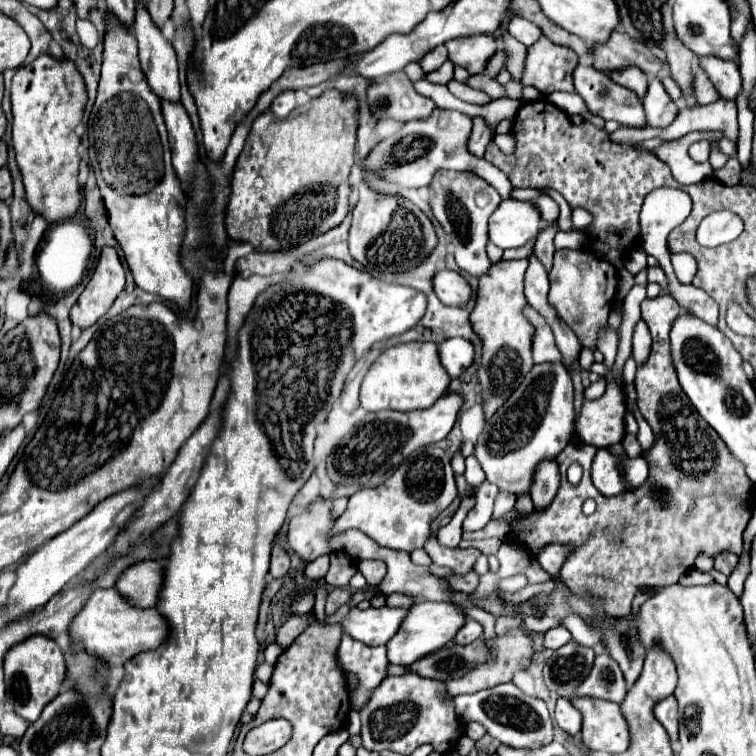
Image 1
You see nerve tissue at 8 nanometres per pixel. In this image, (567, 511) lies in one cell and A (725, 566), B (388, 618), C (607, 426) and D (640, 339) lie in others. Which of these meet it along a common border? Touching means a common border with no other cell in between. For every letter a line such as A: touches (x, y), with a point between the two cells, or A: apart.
A: touches (728, 551)
B: apart
C: touches (587, 442)
D: touches (650, 338)

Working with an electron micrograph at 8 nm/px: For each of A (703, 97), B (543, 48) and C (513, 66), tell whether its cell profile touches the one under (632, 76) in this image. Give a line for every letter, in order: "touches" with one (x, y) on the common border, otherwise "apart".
A: apart
B: apart
C: apart

